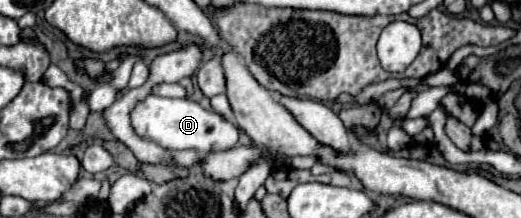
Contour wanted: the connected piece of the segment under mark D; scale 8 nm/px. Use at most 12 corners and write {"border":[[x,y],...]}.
{"border":[[149,94],[131,110],[139,138],[217,152],[239,130],[193,100]]}

